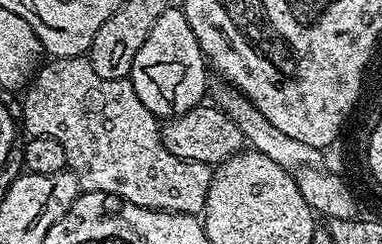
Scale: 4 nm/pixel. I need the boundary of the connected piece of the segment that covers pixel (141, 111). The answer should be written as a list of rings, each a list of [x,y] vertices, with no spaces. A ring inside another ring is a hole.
[[[84,55],[63,56],[50,59],[48,62],[50,64],[45,62],[40,65],[31,83],[24,89],[23,103],[19,116],[20,119],[25,119],[26,133],[28,133],[29,136],[55,138],[55,142],[59,142],[59,146],[63,146],[63,150],[67,153],[68,171],[72,172],[74,178],[77,179],[77,187],[81,192],[102,192],[103,194],[111,194],[126,204],[143,206],[144,208],[150,208],[151,210],[159,210],[160,212],[204,213],[205,199],[207,198],[207,190],[211,186],[213,168],[203,162],[191,162],[190,160],[184,160],[183,158],[175,158],[175,154],[171,154],[171,150],[167,150],[167,146],[161,141],[161,127],[159,125],[158,117],[153,116],[151,110],[147,110],[147,106],[143,106],[143,102],[139,102],[139,94],[135,94],[133,84],[130,80],[127,78],[124,80],[99,78],[99,74],[95,74],[91,62]]]

